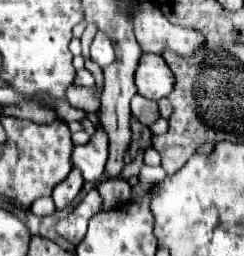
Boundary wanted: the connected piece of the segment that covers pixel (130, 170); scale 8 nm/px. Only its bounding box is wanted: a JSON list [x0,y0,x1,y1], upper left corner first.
[120,151,144,181]

